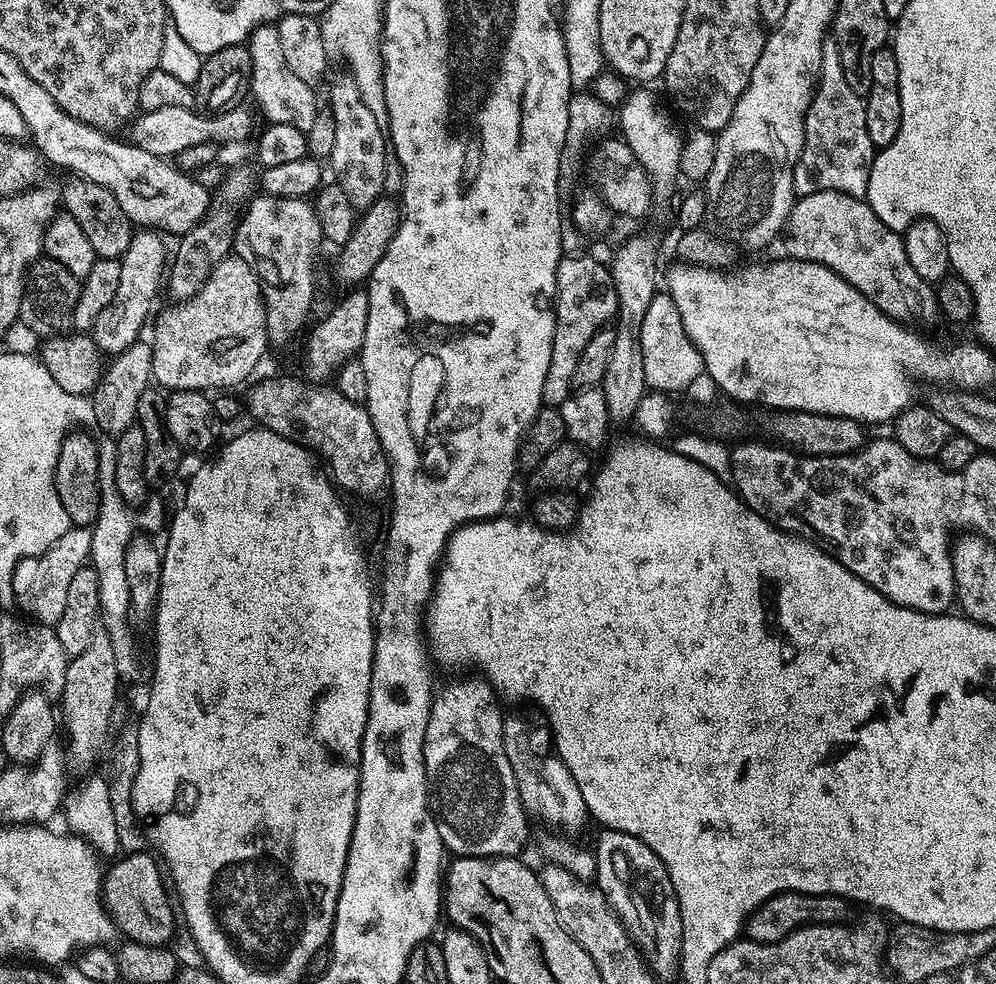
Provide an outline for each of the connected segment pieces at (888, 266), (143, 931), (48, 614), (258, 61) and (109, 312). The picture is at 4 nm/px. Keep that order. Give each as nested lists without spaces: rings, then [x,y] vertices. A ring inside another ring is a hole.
[[[815,192],[809,196],[800,196],[793,203],[792,212],[788,215],[788,223],[782,233],[783,240],[784,248],[788,251],[785,253],[791,259],[809,260],[834,270],[834,274],[866,294],[866,298],[870,298],[870,302],[874,302],[874,306],[878,306],[878,310],[885,312],[890,319],[901,322],[937,319],[938,309],[933,285],[918,278],[914,266],[910,266],[910,258],[906,258],[903,235],[890,230],[890,226],[886,226],[886,222],[882,222],[882,218],[874,214],[867,199],[845,192]]]
[[[147,851],[121,855],[115,861],[117,864],[112,869],[107,869],[102,895],[112,919],[118,922],[119,931],[128,932],[129,941],[164,946],[176,932],[178,916],[174,911],[173,901],[172,904],[168,901],[168,892],[164,889],[165,873],[157,857],[148,855]]]
[[[73,526],[42,555],[23,559],[15,567],[14,578],[11,580],[17,609],[21,613],[26,612],[24,614],[37,623],[55,626],[61,620],[66,608],[67,591],[70,590],[71,579],[89,561],[91,548],[91,529]]]
[[[269,22],[252,29],[246,47],[251,58],[249,93],[264,114],[265,121],[271,124],[292,125],[308,132],[314,126],[314,118],[318,111],[315,89],[302,82],[287,65],[276,25]]]
[[[136,230],[132,233],[130,246],[120,257],[122,278],[118,282],[118,294],[102,314],[98,314],[98,322],[94,322],[90,333],[101,352],[115,358],[120,352],[127,350],[141,339],[140,331],[152,312],[152,303],[156,300],[156,291],[161,291],[162,277],[166,272],[166,261],[170,252],[164,249],[165,237],[156,230]]]

